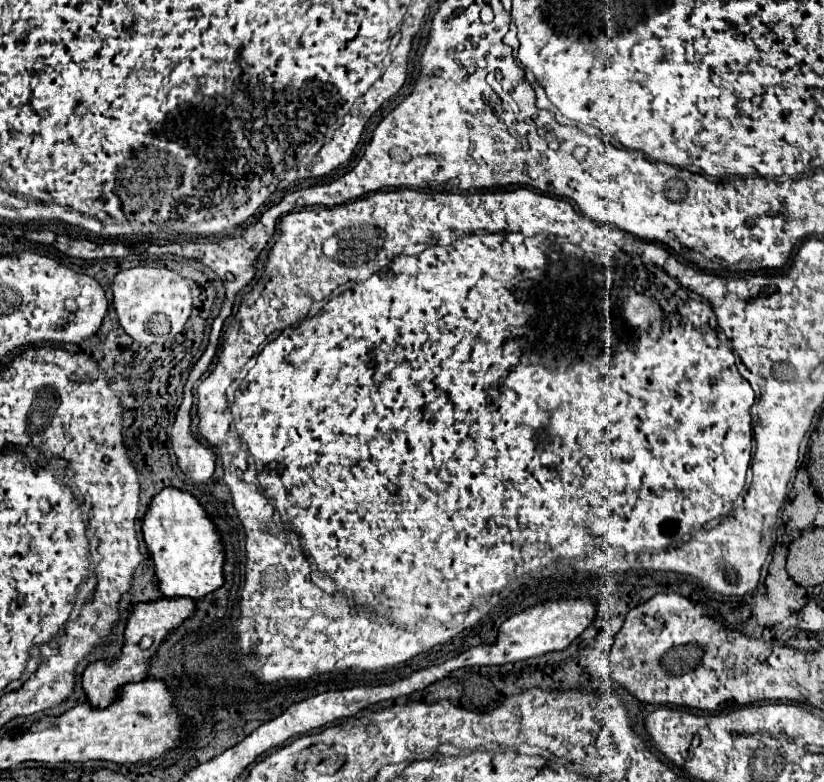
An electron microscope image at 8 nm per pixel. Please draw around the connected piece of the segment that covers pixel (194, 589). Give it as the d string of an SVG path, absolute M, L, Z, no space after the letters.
M176 487L160 491L150 503L142 523L142 533L156 565L156 579L162 595L200 599L224 585L222 567L226 555L220 531L200 501L188 491Z

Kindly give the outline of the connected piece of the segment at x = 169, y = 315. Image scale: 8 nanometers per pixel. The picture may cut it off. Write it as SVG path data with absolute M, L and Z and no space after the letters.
M134 267L120 271L112 283L113 304L122 329L138 343L160 345L184 331L192 313L192 291L188 279L162 267Z

